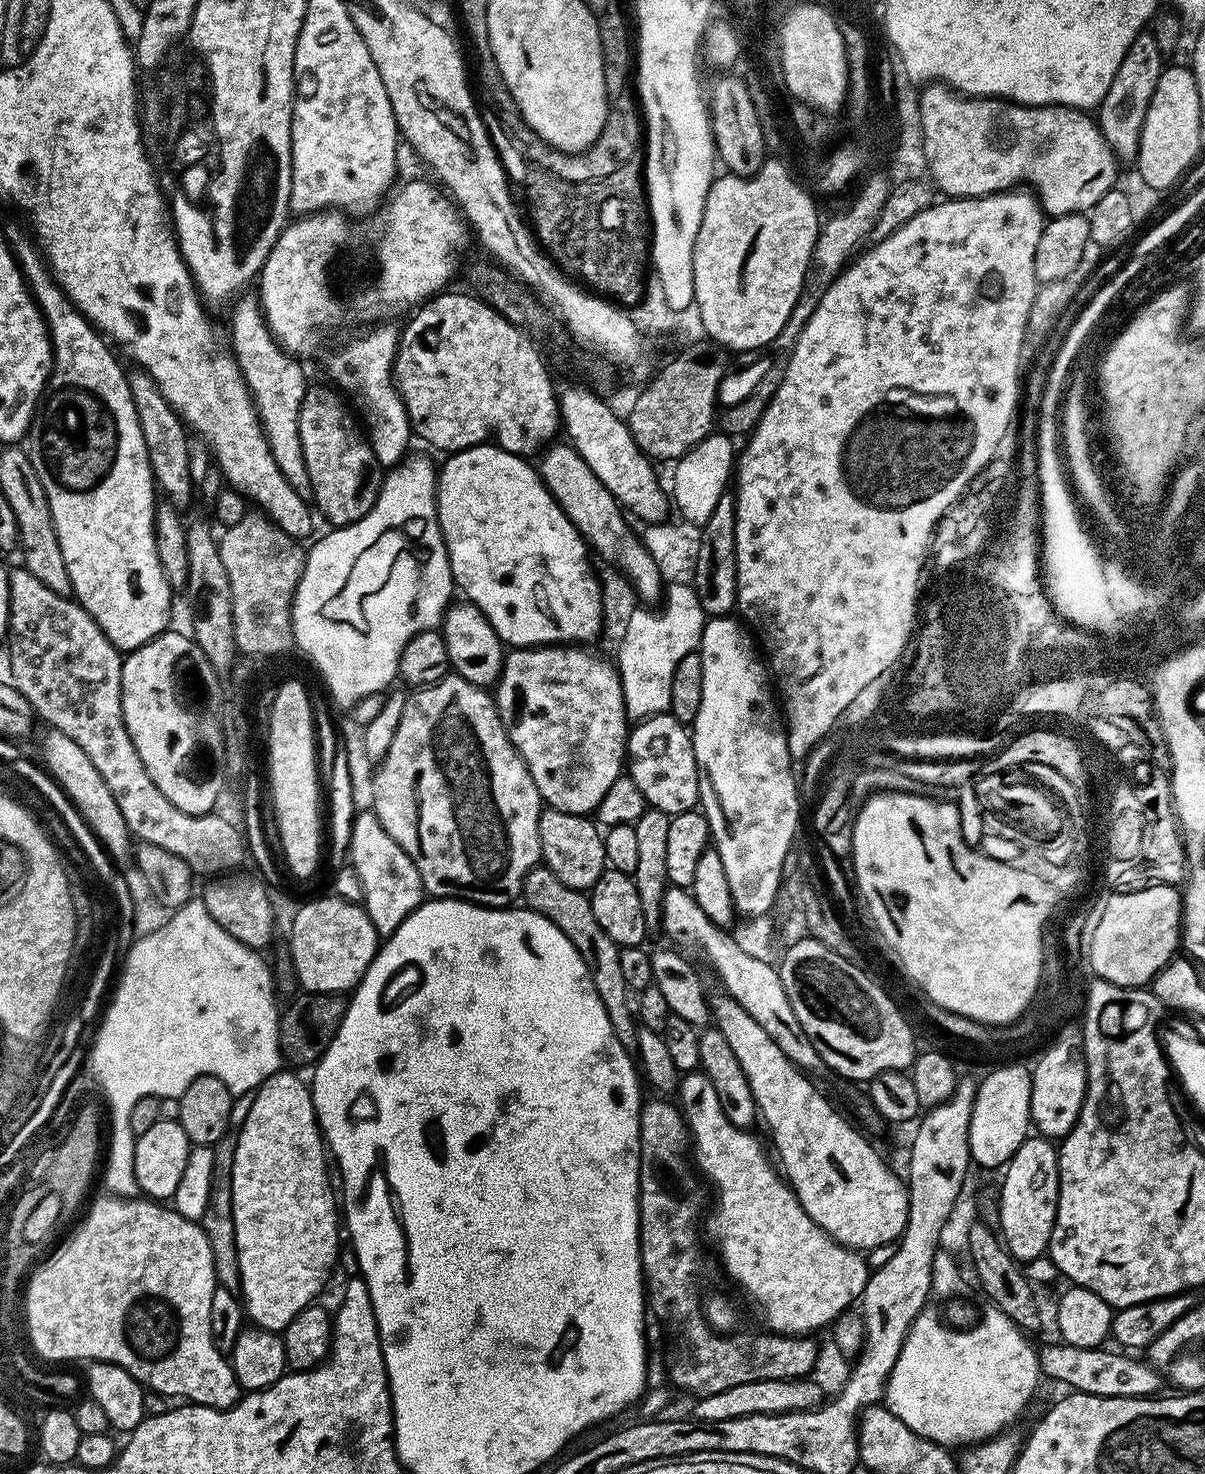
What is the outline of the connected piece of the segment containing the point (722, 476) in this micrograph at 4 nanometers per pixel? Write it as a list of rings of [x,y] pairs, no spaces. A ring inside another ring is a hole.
[[[713,432],[698,443],[675,463],[670,494],[678,506],[679,514],[686,522],[703,527],[706,518],[713,513],[714,507],[725,495],[725,486],[730,482],[736,461],[735,441],[723,432]]]

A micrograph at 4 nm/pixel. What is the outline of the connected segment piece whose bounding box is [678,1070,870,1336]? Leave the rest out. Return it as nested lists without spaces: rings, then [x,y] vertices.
[[[693,1070],[689,1076],[687,1073],[678,1085],[679,1096],[679,1107],[690,1129],[690,1148],[694,1153],[695,1167],[703,1173],[706,1180],[708,1175],[709,1185],[712,1183],[716,1187],[716,1205],[713,1206],[712,1213],[711,1208],[707,1213],[706,1236],[716,1243],[729,1278],[740,1284],[741,1290],[748,1295],[749,1302],[760,1311],[761,1318],[768,1323],[765,1325],[773,1332],[786,1336],[803,1336],[816,1334],[812,1332],[827,1324],[829,1327],[864,1295],[864,1287],[870,1275],[867,1259],[857,1249],[842,1246],[837,1240],[827,1236],[810,1218],[810,1214],[802,1210],[791,1184],[782,1178],[766,1144],[764,1149],[764,1144],[755,1136],[755,1131],[734,1126],[734,1122],[726,1118],[714,1086],[703,1072]]]

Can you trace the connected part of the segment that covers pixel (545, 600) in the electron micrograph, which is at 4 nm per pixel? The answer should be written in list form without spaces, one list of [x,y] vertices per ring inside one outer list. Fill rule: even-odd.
[[[489,442],[479,444],[473,448],[467,448],[461,452],[451,453],[448,460],[438,468],[436,478],[436,517],[440,523],[440,532],[444,536],[444,545],[448,551],[448,561],[452,578],[457,589],[465,592],[467,599],[482,610],[484,617],[494,626],[494,630],[500,635],[505,645],[517,648],[534,648],[537,646],[584,646],[597,635],[601,635],[603,626],[601,583],[597,573],[592,572],[592,564],[588,561],[590,549],[580,531],[573,526],[570,518],[558,506],[558,502],[550,494],[550,490],[544,485],[539,471],[528,465],[529,461],[522,456],[515,456],[513,452],[507,452]]]

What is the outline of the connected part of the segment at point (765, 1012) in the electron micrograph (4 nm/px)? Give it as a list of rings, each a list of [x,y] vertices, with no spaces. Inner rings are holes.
[[[670,886],[665,890],[662,898],[663,928],[665,934],[673,940],[669,940],[673,945],[693,944],[694,947],[700,948],[701,954],[708,959],[709,966],[720,975],[720,980],[724,983],[725,990],[728,991],[725,993],[734,1002],[738,1002],[738,1006],[746,1009],[750,1014],[750,1018],[754,1018],[754,1022],[758,1022],[758,1026],[762,1026],[762,1030],[766,1030],[766,1034],[770,1034],[770,1038],[774,1038],[774,1042],[778,1042],[782,1054],[786,1058],[790,1058],[792,1064],[795,1064],[797,1068],[808,1074],[812,1074],[816,1067],[818,1069],[821,1067],[822,1061],[818,1050],[814,1046],[814,1042],[810,1042],[806,1030],[802,1030],[802,1022],[798,1022],[798,1014],[794,1014],[794,1006],[790,1006],[790,998],[786,998],[786,986],[782,986],[780,969],[775,963],[770,964],[767,959],[757,959],[752,955],[747,955],[738,946],[738,942],[728,928],[719,928],[717,924],[710,922],[710,918],[706,918],[706,913],[702,911],[702,906],[698,906],[698,902],[692,896],[691,891],[686,888]]]

